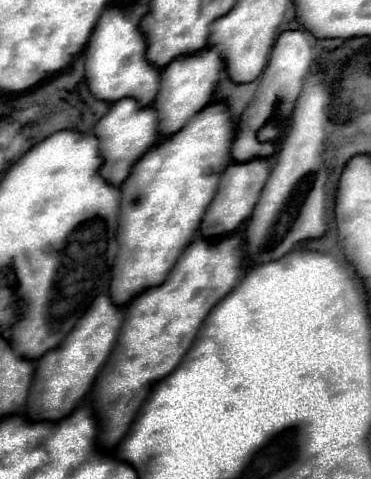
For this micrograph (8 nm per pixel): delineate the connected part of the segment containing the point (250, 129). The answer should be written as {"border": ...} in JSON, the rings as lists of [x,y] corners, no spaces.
{"border":[[[286,30],[278,36],[274,48],[272,48],[272,56],[270,56],[270,62],[262,74],[262,80],[260,80],[260,86],[258,86],[258,92],[256,92],[256,98],[254,102],[246,108],[244,116],[242,116],[242,124],[240,124],[240,130],[238,130],[238,138],[234,140],[232,144],[232,158],[236,162],[248,162],[248,158],[268,158],[276,152],[276,146],[272,142],[258,142],[256,138],[256,132],[260,130],[260,126],[264,126],[264,122],[268,122],[268,118],[278,112],[280,118],[284,118],[284,124],[288,124],[290,120],[290,112],[292,112],[292,106],[302,90],[302,84],[304,84],[304,76],[308,74],[312,63],[317,68],[322,67],[316,64],[316,50],[314,50],[314,44],[316,40],[320,40],[312,36],[308,30]]]}

